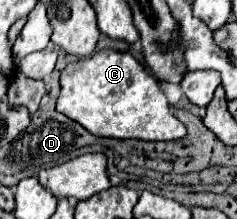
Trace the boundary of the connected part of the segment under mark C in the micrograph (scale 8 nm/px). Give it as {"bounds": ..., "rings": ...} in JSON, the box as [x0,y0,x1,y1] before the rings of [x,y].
{"bounds":[57,50,187,140],"rings":[[[101,50],[89,58],[69,64],[61,72],[61,94],[57,110],[79,122],[95,136],[107,138],[137,138],[137,140],[179,140],[187,128],[171,114],[159,82],[129,54]]]}

